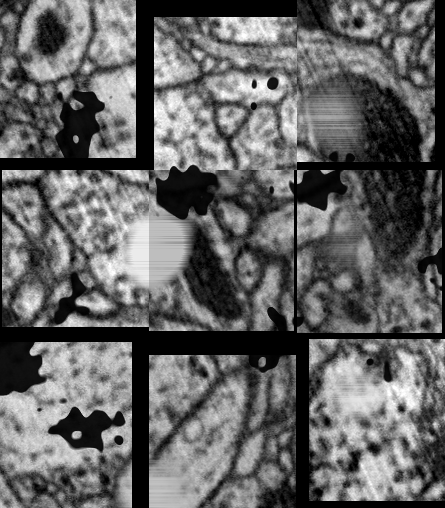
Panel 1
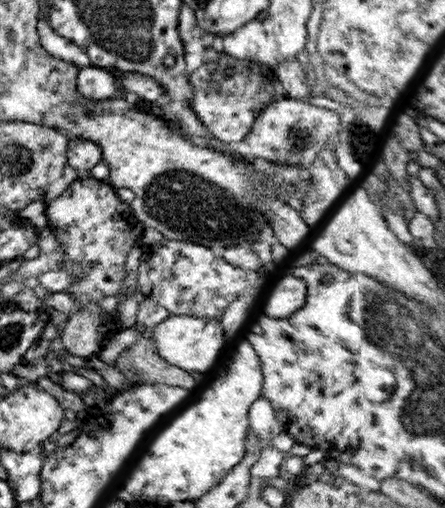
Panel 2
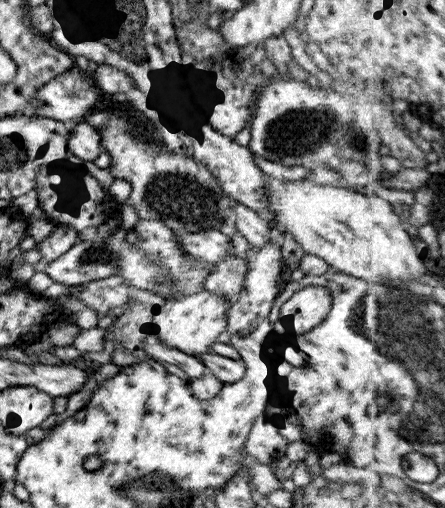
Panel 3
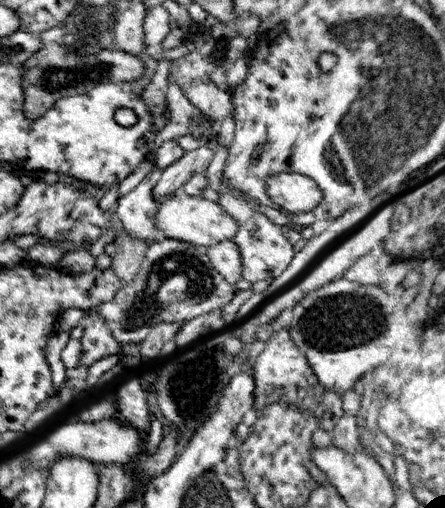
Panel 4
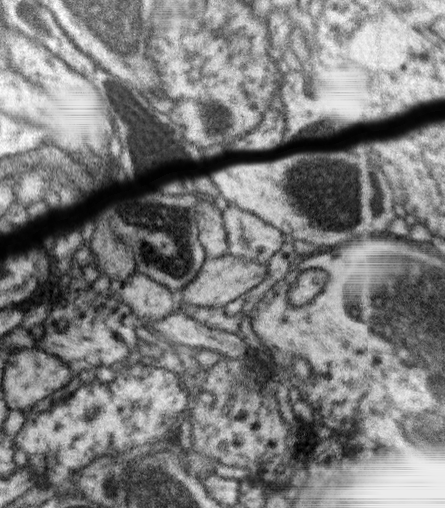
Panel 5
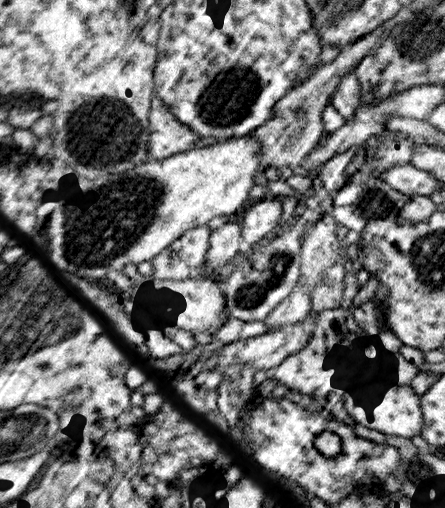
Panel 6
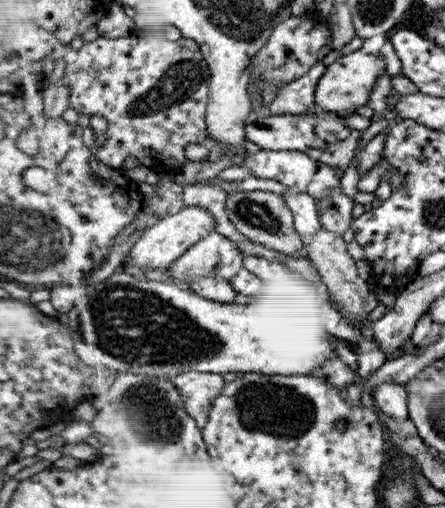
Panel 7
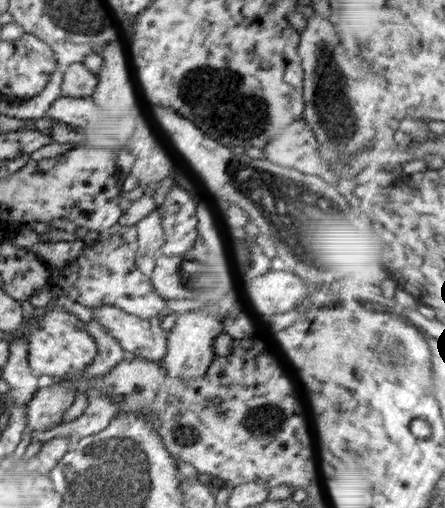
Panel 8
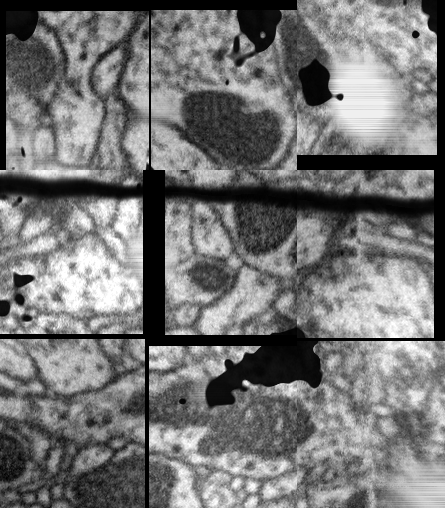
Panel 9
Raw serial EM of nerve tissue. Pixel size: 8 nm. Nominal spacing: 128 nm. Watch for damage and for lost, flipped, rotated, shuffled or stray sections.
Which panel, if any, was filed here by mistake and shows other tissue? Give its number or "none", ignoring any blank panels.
1

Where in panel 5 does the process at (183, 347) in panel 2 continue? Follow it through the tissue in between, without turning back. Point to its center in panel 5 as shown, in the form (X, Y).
(223, 280)

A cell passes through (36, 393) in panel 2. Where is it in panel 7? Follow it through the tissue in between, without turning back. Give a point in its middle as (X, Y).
(347, 83)

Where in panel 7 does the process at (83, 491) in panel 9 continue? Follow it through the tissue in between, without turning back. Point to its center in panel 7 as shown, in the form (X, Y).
(229, 0)

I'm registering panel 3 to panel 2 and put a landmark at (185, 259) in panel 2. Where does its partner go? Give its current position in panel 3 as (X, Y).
(173, 250)

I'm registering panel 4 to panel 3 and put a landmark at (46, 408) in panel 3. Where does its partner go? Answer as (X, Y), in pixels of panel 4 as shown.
(6, 184)

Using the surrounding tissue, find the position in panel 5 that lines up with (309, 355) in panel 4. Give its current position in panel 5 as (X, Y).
(275, 136)

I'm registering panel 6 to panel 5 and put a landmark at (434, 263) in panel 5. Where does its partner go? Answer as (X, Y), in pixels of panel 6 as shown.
(17, 271)

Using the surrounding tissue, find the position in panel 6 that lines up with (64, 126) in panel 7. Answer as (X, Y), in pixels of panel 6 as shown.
(111, 402)

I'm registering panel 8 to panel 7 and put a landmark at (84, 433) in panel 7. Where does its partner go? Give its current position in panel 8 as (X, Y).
(407, 152)

